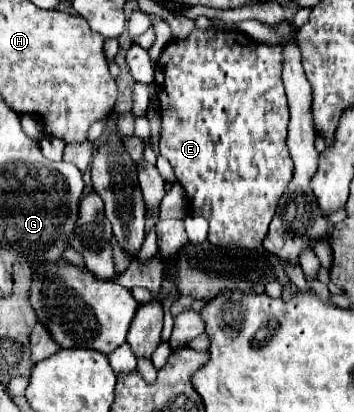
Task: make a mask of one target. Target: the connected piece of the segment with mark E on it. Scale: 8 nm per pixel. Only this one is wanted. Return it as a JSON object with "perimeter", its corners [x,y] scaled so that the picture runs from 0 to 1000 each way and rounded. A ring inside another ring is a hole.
{"perimeter":[[[605,66],[593,75],[548,75],[531,95],[520,100],[480,100],[452,143],[441,148],[441,211],[446,211],[446,245],[452,245],[452,289],[458,289],[458,323],[452,323],[452,376],[463,386],[480,391],[503,444],[514,449],[531,493],[542,502],[542,522],[576,527],[593,541],[593,561],[588,561],[588,585],[599,595],[621,595],[621,600],[644,600],[644,595],[667,595],[678,604],[701,604],[701,609],[723,609],[740,604],[740,585],[751,575],[757,546],[780,517],[780,498],[791,473],[802,468],[814,439],[825,434],[831,405],[825,405],[825,386],[814,371],[814,352],[808,352],[808,333],[814,333],[814,245],[802,231],[802,206],[797,206],[797,158],[802,158],[802,124],[791,109],[746,109],[718,100],[712,90],[701,90],[689,75],[678,70],[621,70]]]}

